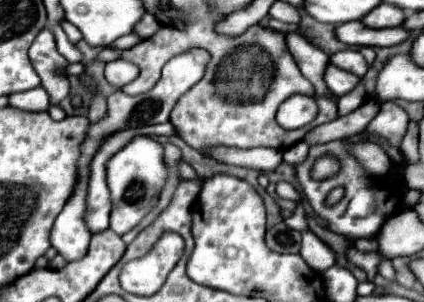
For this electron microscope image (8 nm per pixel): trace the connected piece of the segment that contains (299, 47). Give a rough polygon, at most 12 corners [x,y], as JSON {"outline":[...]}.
{"outline":[[298,33],[286,35],[288,51],[316,95],[336,101],[324,81],[328,55]]}

